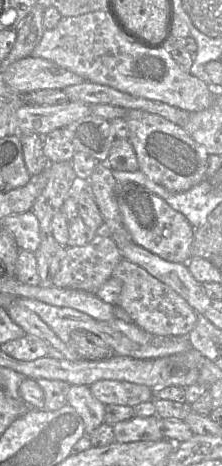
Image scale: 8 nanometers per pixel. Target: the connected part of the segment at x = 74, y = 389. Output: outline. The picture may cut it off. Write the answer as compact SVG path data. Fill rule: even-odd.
M71 385L68 405L81 416L84 422L85 436L91 434L104 422L106 405L93 396L87 385Z

